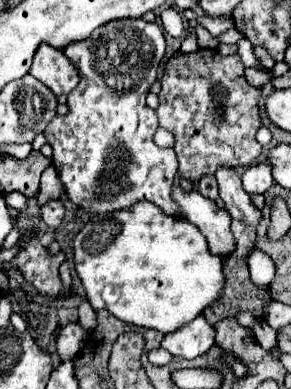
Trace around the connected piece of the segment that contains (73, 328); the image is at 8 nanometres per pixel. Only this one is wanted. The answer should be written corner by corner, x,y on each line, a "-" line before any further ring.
77,322
67,324
65,328
61,328
59,336
57,336
57,354
59,358
65,362
69,358
75,358
77,352
81,352
85,340
87,340
87,330
83,330

